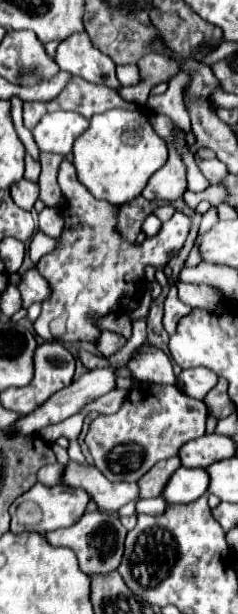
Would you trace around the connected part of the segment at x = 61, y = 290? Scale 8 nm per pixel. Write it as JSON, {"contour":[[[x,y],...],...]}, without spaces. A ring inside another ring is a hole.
{"contour":[[[61,161],[57,183],[67,197],[67,205],[63,209],[65,229],[61,233],[61,245],[37,263],[39,273],[51,283],[53,293],[47,301],[43,301],[41,315],[35,321],[35,333],[45,341],[95,341],[101,331],[91,325],[87,313],[95,311],[99,315],[107,315],[117,309],[125,309],[139,291],[143,267],[167,265],[167,253],[183,247],[193,217],[177,211],[167,223],[163,223],[159,235],[145,239],[141,245],[131,245],[115,231],[115,207],[95,199],[79,183],[75,167],[69,161]],[[59,319],[63,319],[63,331],[61,335],[55,335],[53,323]]]}

